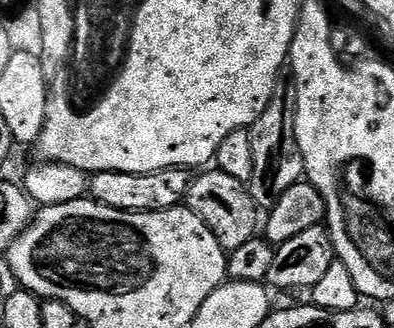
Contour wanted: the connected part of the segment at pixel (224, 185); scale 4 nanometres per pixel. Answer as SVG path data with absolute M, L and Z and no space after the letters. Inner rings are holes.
M216 167L198 173L201 174L198 177L196 174L189 182L189 191L185 195L184 204L191 211L195 211L195 215L199 215L203 223L207 223L211 235L219 239L221 246L226 251L231 251L235 247L243 247L247 239L258 236L259 210L249 194L246 182L231 179L231 175ZM209 171L210 173L205 173Z

